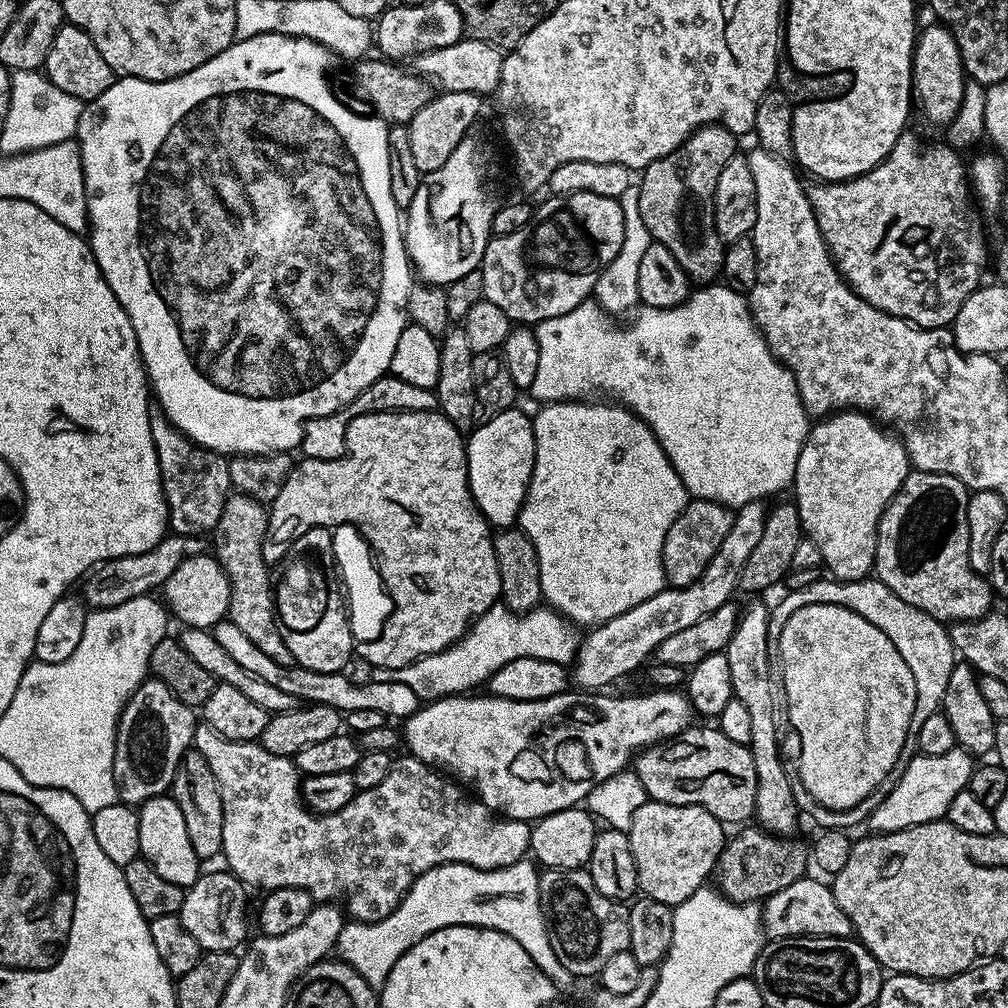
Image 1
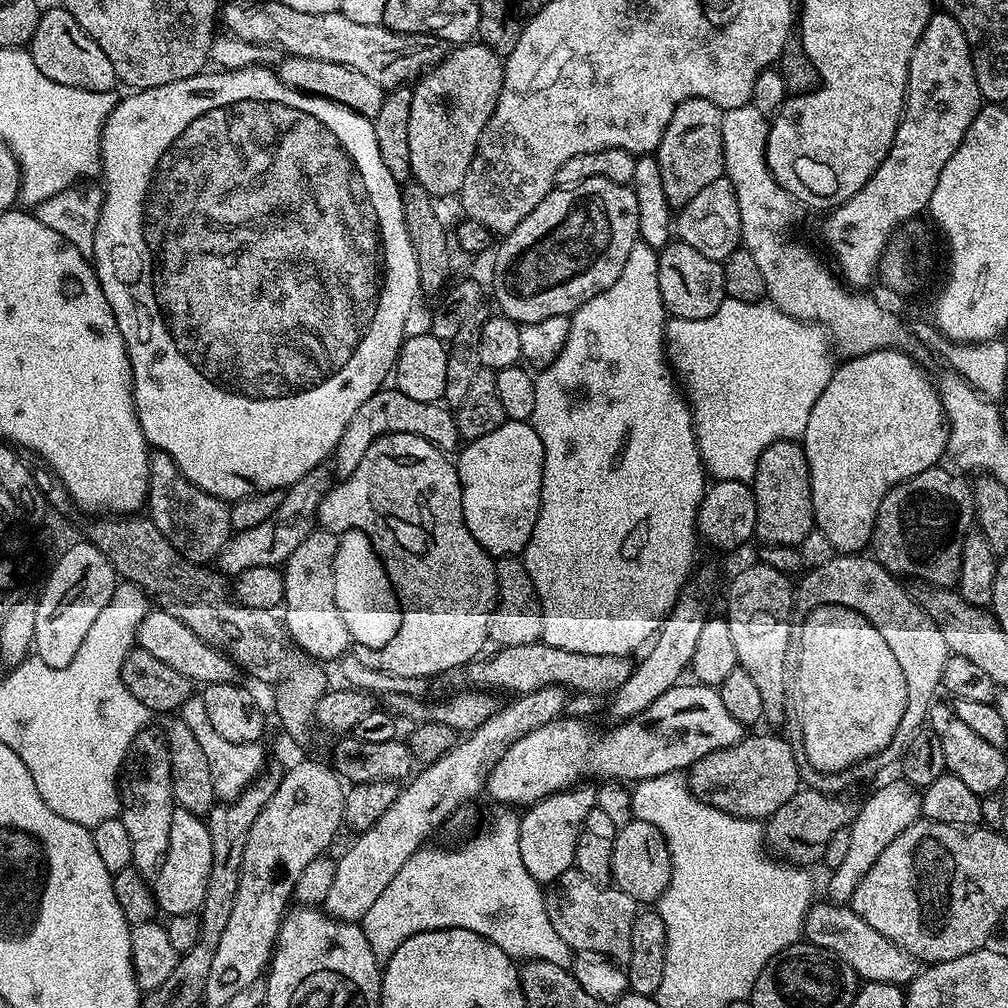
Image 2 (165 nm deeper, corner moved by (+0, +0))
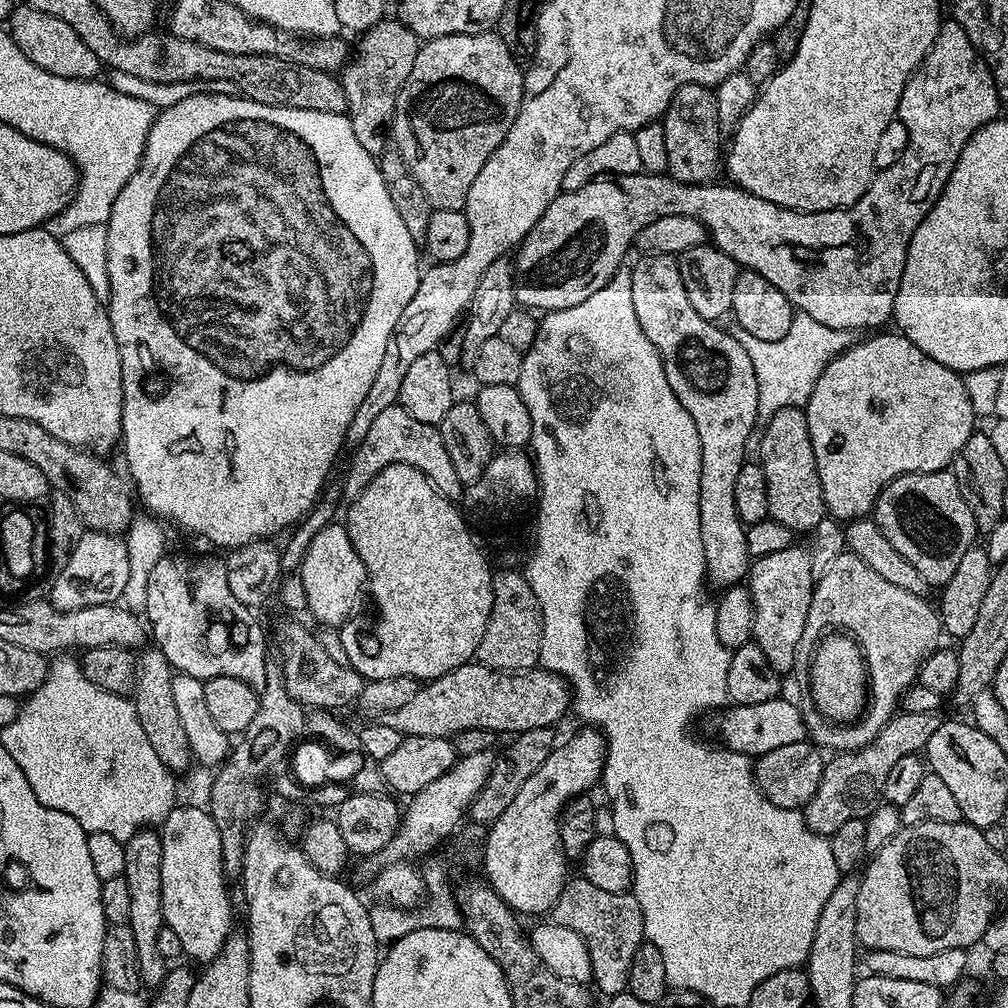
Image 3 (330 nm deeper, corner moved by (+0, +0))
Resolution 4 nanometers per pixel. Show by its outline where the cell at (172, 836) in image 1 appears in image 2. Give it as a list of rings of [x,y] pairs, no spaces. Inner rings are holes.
[[[173,807],[170,818],[170,846],[164,855],[162,866],[154,877],[156,907],[165,917],[191,916],[199,913],[202,898],[206,898],[206,878],[210,878],[210,830],[201,817],[190,810]]]

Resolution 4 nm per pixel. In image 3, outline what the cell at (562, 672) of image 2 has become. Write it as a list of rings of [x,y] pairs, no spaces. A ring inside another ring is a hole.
[[[469,662],[442,674],[436,680],[421,683],[418,694],[399,710],[382,714],[379,723],[386,726],[394,726],[404,737],[406,736],[446,736],[453,737],[462,730],[490,730],[497,734],[510,732],[509,734],[522,733],[534,730],[535,727],[552,728],[563,718],[569,715],[572,708],[572,689],[568,687],[568,681],[558,674],[547,672],[545,668],[530,668],[526,672],[495,672],[493,668],[487,668],[479,662]]]

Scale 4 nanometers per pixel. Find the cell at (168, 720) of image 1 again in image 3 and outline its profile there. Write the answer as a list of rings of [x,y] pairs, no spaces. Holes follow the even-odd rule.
[[[151,827],[136,832],[125,843],[126,866],[124,881],[130,886],[130,918],[128,925],[134,934],[134,946],[138,949],[138,970],[141,985],[155,986],[164,981],[166,962],[158,954],[158,934],[165,928],[162,914],[162,838]]]

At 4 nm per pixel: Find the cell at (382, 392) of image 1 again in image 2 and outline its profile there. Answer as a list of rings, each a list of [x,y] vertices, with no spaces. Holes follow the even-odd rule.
[[[385,386],[372,396],[364,397],[362,406],[358,406],[358,414],[354,414],[354,418],[350,418],[342,428],[342,438],[338,438],[336,448],[330,453],[330,467],[335,479],[341,481],[350,478],[350,474],[358,470],[366,450],[379,436],[386,434],[418,434],[418,438],[426,438],[426,442],[449,454],[455,453],[462,444],[451,407],[440,402],[417,402],[394,386]]]

